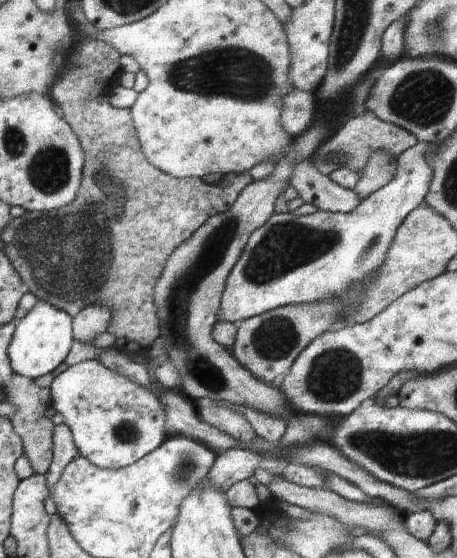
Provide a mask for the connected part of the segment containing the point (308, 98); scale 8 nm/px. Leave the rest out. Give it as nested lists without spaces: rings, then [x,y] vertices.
[[[294,89],[284,97],[282,123],[284,130],[297,139],[314,121],[316,97],[314,92]]]

